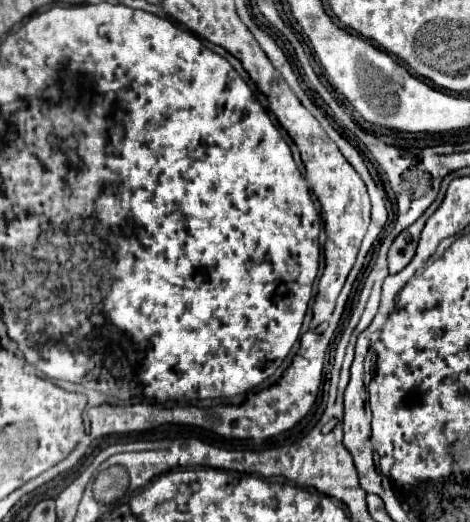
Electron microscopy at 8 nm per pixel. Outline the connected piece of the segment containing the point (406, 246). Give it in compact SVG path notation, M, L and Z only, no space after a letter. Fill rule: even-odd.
M435 200L427 210L425 214L415 220L409 228L405 228L397 238L395 242L391 244L389 248L389 274L397 274L401 272L409 262L411 258L415 256L415 250L417 250L417 244L419 244L419 234L427 222L427 218L435 212L435 208L439 206L439 200Z

